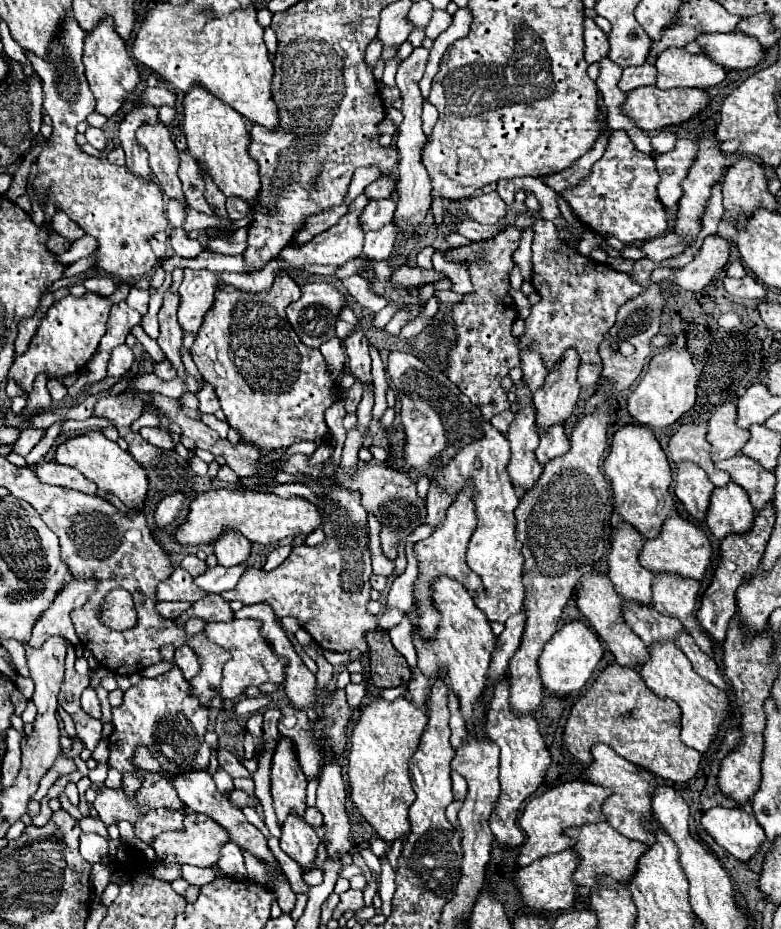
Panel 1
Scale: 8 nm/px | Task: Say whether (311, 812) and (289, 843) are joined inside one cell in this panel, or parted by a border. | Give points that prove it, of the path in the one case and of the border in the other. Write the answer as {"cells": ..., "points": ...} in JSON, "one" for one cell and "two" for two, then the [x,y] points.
{"cells":"two","points":[[303,816],[306,822],[308,822],[308,824],[314,826],[314,829],[316,830],[318,838],[320,838],[321,842]]}

